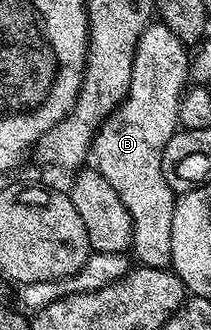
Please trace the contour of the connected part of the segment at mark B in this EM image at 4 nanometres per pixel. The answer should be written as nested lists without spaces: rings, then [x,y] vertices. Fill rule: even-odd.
[[[150,23],[145,28],[143,35],[137,44],[135,51],[135,63],[131,69],[131,83],[129,84],[129,93],[121,101],[121,106],[109,116],[109,118],[101,124],[101,128],[97,131],[97,136],[93,139],[92,156],[95,158],[95,168],[103,175],[103,179],[107,179],[107,183],[111,183],[111,187],[119,195],[119,199],[123,203],[123,207],[127,207],[127,211],[131,215],[131,223],[133,224],[133,248],[132,256],[138,257],[138,262],[147,267],[155,267],[156,269],[167,269],[173,264],[171,259],[171,219],[173,218],[173,207],[175,204],[175,194],[172,187],[167,183],[167,179],[163,179],[163,151],[167,147],[167,143],[171,139],[171,135],[176,133],[179,126],[177,124],[177,112],[179,111],[179,103],[181,96],[185,94],[187,86],[190,84],[190,50],[175,35],[175,31],[171,31],[171,27],[160,23]]]

